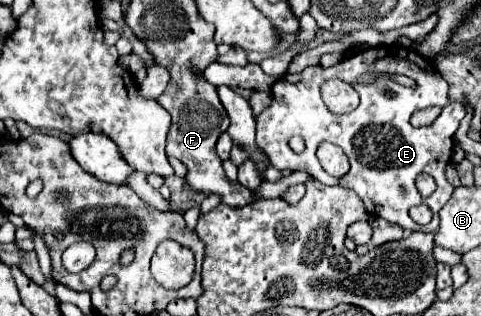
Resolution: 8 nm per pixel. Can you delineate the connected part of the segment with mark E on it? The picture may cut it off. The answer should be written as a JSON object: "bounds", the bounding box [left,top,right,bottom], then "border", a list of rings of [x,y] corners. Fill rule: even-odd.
{"bounds":[257,46,465,231],"border":[[[398,46],[393,53],[387,49],[361,49],[351,57],[345,57],[341,63],[325,69],[321,65],[307,67],[301,73],[287,73],[281,79],[273,83],[273,101],[271,105],[257,117],[257,145],[269,155],[273,167],[277,169],[289,169],[289,171],[305,171],[313,179],[319,179],[325,185],[345,185],[349,189],[355,189],[355,193],[361,197],[369,213],[375,213],[377,217],[387,219],[389,223],[401,225],[409,231],[437,231],[439,227],[439,211],[453,193],[453,185],[445,179],[445,167],[451,161],[453,155],[453,135],[459,129],[461,119],[465,117],[465,107],[461,103],[449,103],[447,97],[447,83],[437,73],[431,61],[425,57]],[[365,73],[377,73],[379,77],[373,83],[357,85],[355,81]],[[387,75],[405,75],[415,81],[415,87],[403,87],[395,83]],[[327,79],[341,79],[355,87],[355,91],[361,97],[361,103],[355,111],[345,115],[333,115],[323,99],[321,99],[321,83]],[[391,89],[395,97],[385,97],[383,91]],[[427,105],[441,105],[443,113],[435,119],[431,127],[413,127],[409,123],[409,117],[413,111],[427,107]],[[291,135],[301,135],[305,141],[303,153],[293,153],[287,145]],[[321,141],[329,141],[339,145],[345,155],[351,161],[351,171],[337,179],[331,177],[321,169],[319,159],[315,157],[315,149],[321,145]],[[419,173],[429,173],[437,181],[437,191],[423,199],[419,191],[415,189],[415,177]],[[427,203],[433,211],[431,222],[425,226],[417,225],[409,217],[409,207]]]}

